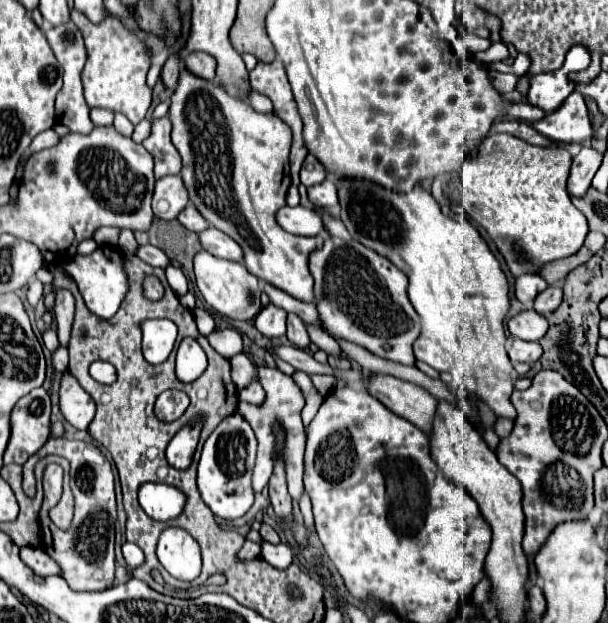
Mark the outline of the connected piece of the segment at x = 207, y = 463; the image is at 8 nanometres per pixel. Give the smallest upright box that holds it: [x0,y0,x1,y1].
[197,414,256,520]

